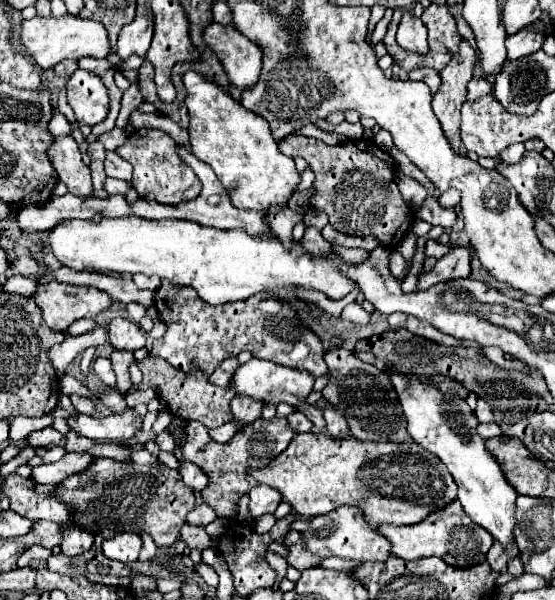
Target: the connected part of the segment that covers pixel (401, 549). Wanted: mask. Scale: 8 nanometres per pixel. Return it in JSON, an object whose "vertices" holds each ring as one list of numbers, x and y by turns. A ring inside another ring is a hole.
{"vertices":[[452,502,442,510,432,512,424,522,414,524,414,526,392,526,392,524,382,524,378,526,380,534,384,534,392,542,392,554,400,556,404,560,418,560,418,558,428,558,428,556,438,556,446,564,464,568,464,566,474,566,478,562,486,560,486,552,492,546,492,536,474,524,462,510,460,502]]}

